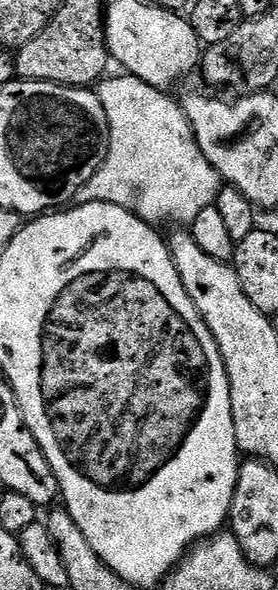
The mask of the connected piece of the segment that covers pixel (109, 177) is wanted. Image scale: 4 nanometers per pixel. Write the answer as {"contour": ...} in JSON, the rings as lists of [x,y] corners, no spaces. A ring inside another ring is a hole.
{"contour":[[[119,72],[116,78],[111,77],[104,77],[97,86],[101,108],[105,108],[105,116],[109,116],[109,152],[105,156],[105,164],[97,168],[93,180],[77,192],[74,205],[84,206],[94,202],[117,204],[152,224],[189,224],[197,220],[200,212],[214,206],[215,197],[221,189],[221,179],[213,164],[209,164],[205,152],[201,152],[182,105],[176,99],[174,102],[170,93],[153,88],[145,84],[145,80],[134,78],[129,73]]]}

